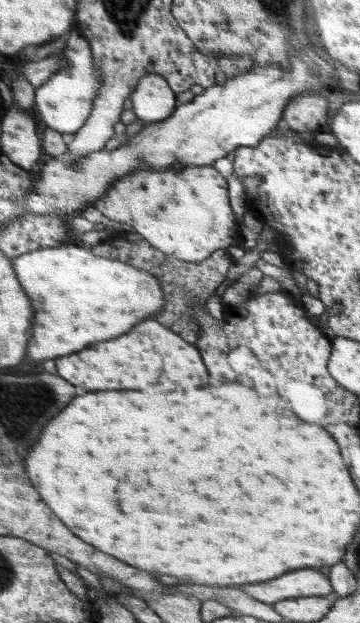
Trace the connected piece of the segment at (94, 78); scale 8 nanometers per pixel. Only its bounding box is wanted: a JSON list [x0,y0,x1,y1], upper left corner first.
[34,30,101,135]

